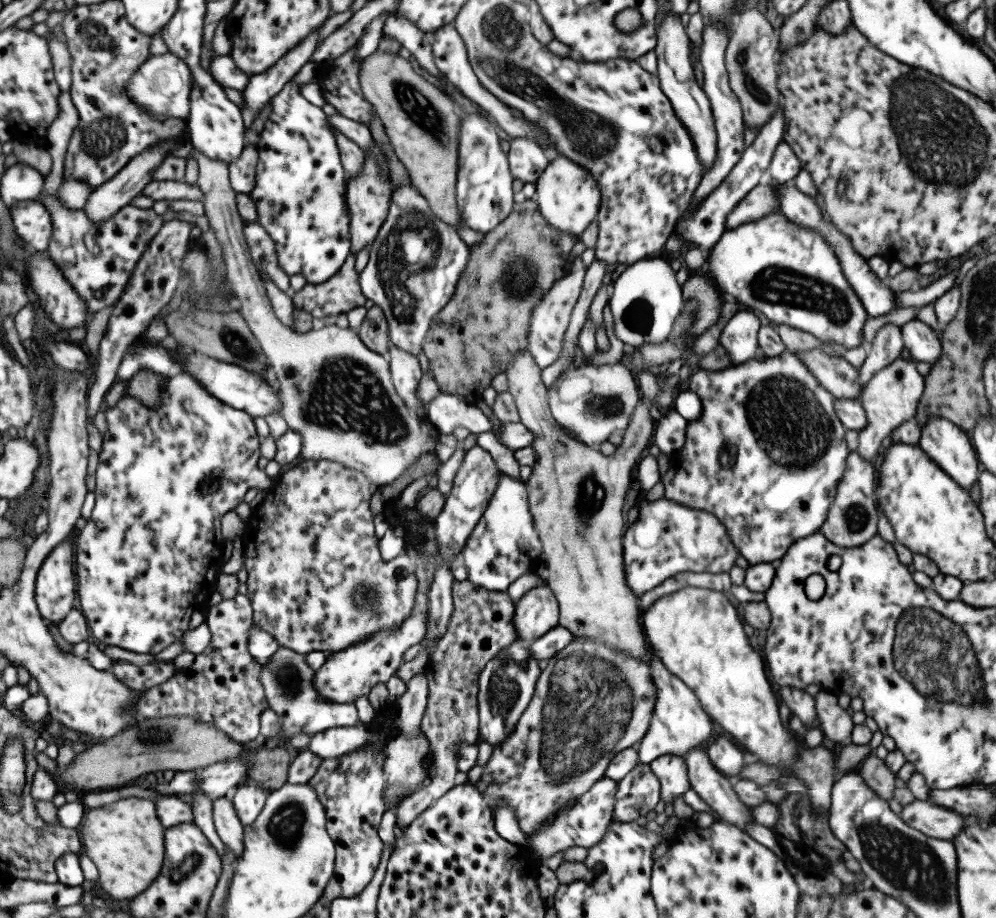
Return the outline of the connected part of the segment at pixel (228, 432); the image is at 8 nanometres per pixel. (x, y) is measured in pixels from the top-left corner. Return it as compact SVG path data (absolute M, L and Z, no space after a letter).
M179 369L161 382L161 400L155 408L148 408L146 404L142 404L139 400L136 400L134 396L123 395L120 397L119 402L115 406L110 407L106 411L105 417L108 424L108 433L103 436L102 449L99 453L99 465L96 471L96 487L93 491L95 494L95 505L91 516L88 518L88 523L86 523L81 530L77 530L76 533L76 548L75 548L75 571L78 575L77 585L78 585L78 600L76 601L77 607L83 612L86 617L88 626L90 628L90 635L95 643L103 643L107 646L118 646L118 648L124 648L129 652L134 652L136 654L154 654L162 652L164 648L168 648L171 644L179 640L181 636L189 629L189 622L191 616L195 614L196 611L206 611L210 606L210 596L213 592L217 591L217 574L221 567L225 564L226 559L224 559L224 542L225 538L221 533L221 520L227 512L234 511L236 506L241 502L244 502L244 496L250 488L258 488L259 491L268 490L273 486L272 478L268 477L264 470L258 468L258 459L261 457L260 454L260 436L256 433L256 427L254 426L253 417L251 417L247 412L243 410L236 410L227 404L224 404L221 400L218 400L212 393L208 392L204 388L199 380L196 380L193 376L190 376L187 372Z

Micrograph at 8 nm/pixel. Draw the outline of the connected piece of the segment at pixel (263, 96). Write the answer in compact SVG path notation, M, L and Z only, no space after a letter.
M320 31L310 32L302 43L298 43L286 55L281 56L267 71L252 75L246 88L242 90L246 107L241 109L244 129L248 129L256 116L271 98L276 96L284 85L311 60L319 43Z

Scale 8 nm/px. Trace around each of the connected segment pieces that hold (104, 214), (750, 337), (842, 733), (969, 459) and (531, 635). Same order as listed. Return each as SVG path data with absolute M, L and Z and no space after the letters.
M187 129L181 136L161 138L155 146L145 148L144 152L132 158L112 180L108 180L106 184L102 184L102 186L96 188L95 192L91 192L89 195L90 200L82 208L86 212L86 215L88 215L87 217L92 222L102 222L103 220L108 220L110 217L114 217L124 206L131 205L132 200L138 194L142 193L150 182L154 181L154 172L162 164L164 158L180 157L186 159L192 154L194 150L190 137Z
M742 307L720 333L719 344L731 358L731 366L754 359L759 346L757 339L763 319L752 310Z
M822 690L815 696L815 708L823 734L840 744L849 742L855 725L852 713L838 705L838 697Z
M930 418L929 421L921 427L921 437L917 444L921 450L926 453L956 484L962 488L970 489L978 481L979 458L966 431L946 418Z
M549 585L530 588L515 603L513 618L517 636L534 641L559 625L559 604Z

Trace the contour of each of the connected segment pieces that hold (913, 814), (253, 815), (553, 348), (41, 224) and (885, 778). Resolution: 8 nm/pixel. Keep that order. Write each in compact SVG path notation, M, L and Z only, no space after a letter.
M918 799L904 805L900 816L908 826L940 840L953 840L965 826L963 814Z
M248 780L231 791L230 799L243 825L254 824L268 796L269 793L264 792L254 780Z
M579 256L576 257L567 276L557 280L544 293L544 300L540 300L540 304L534 308L530 316L527 349L541 370L550 366L561 355L564 333L568 328L574 306L581 296L586 271L586 266L581 263Z
M18 202L9 210L16 235L35 251L48 249L52 237L52 216L42 203Z
M873 753L866 757L862 761L860 770L856 771L865 784L868 784L868 787L872 788L872 791L876 792L881 799L888 801L894 798L892 793L900 785L897 775L876 754Z

